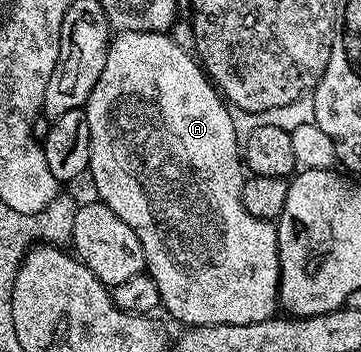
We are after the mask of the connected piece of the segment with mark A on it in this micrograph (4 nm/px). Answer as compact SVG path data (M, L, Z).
M117 32L111 38L108 54L106 55L106 67L102 67L102 75L98 75L98 83L94 83L94 91L90 91L90 99L88 104L83 108L86 119L90 123L90 159L88 160L88 173L92 177L92 185L96 188L99 200L106 207L110 207L110 211L114 211L114 215L118 215L118 219L122 219L134 231L134 235L138 235L138 239L142 243L142 251L144 252L144 263L146 272L152 276L154 283L158 287L158 295L160 296L160 304L163 312L168 312L176 321L181 321L181 326L191 327L193 325L245 325L246 323L262 323L263 321L272 320L278 309L278 290L280 288L280 260L276 254L276 227L271 221L263 221L257 217L251 217L246 211L246 207L242 207L242 187L246 180L246 169L242 164L242 145L236 135L236 129L233 123L233 114L230 112L229 106L223 97L220 96L215 85L208 79L208 74L204 72L199 61L191 52L188 53L172 38L167 32L163 33L129 33Z

